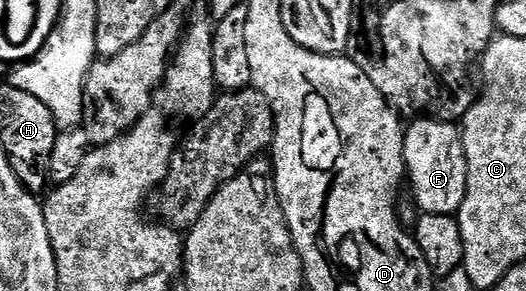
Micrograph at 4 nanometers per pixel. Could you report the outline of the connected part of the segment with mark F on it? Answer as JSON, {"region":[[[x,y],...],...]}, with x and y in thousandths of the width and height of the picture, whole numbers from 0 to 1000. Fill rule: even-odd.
{"region":[[[791,409],[781,433],[774,433],[768,464],[768,577],[772,584],[774,619],[783,619],[783,663],[791,674],[791,691],[798,701],[795,711],[798,732],[857,732],[861,739],[873,735],[878,711],[878,684],[886,670],[886,615],[890,612],[890,564],[886,560],[886,519],[882,515],[882,478],[876,447],[869,440],[857,416],[840,416],[835,409]]]}

